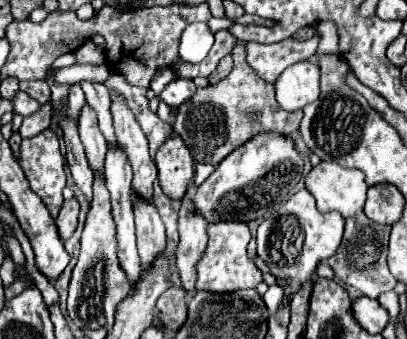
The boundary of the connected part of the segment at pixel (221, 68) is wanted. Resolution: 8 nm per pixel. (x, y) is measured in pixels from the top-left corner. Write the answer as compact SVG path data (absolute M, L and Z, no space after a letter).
M232 56L222 58L222 62L220 62L220 64L218 64L218 68L216 68L216 72L208 76L208 82L210 82L210 84L220 82L220 80L222 80L222 78L224 78L224 76L226 76L230 70L232 70L232 66L234 66L234 64L232 64Z

